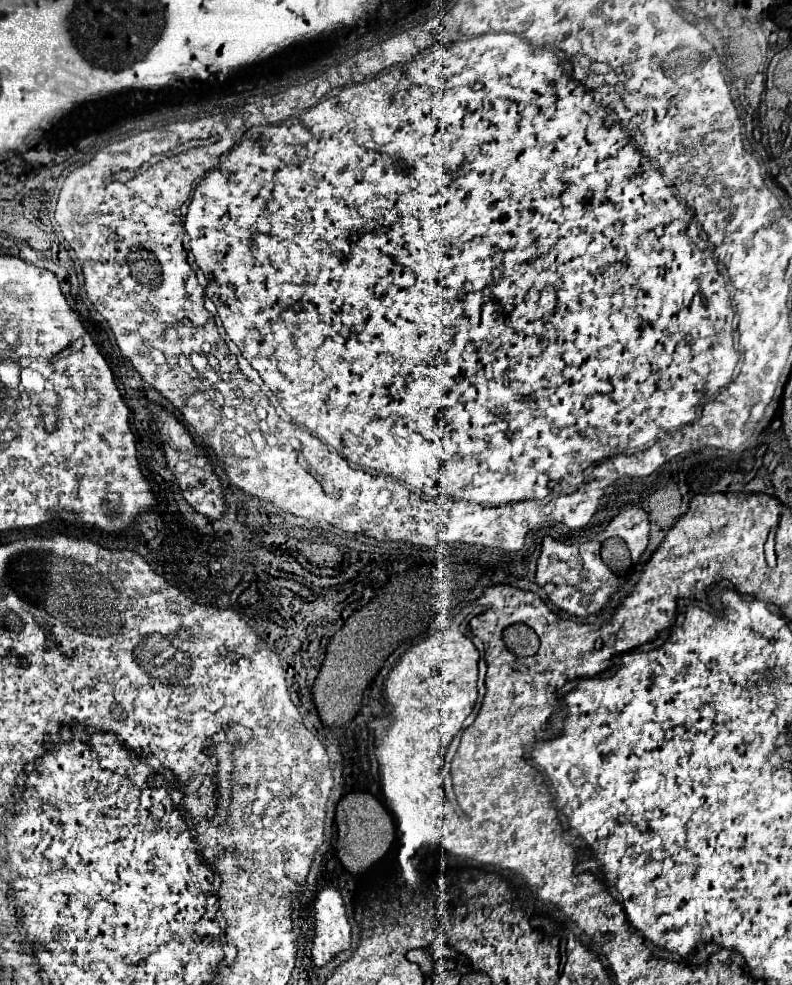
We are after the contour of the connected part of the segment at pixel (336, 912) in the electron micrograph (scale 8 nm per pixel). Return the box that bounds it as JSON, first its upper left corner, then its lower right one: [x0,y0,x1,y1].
[313,887,351,967]

